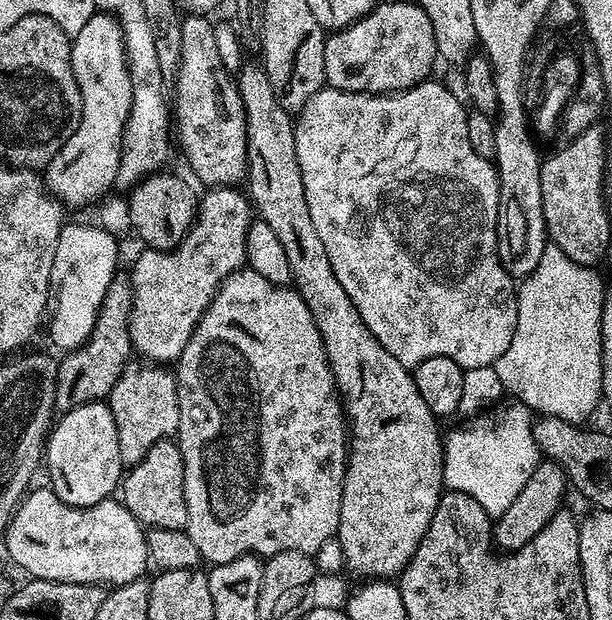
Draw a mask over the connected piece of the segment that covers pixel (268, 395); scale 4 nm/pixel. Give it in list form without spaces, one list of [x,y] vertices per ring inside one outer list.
[[[241,267],[235,273],[225,279],[220,284],[220,289],[214,295],[214,299],[210,303],[210,307],[202,315],[202,319],[192,329],[190,339],[186,343],[186,347],[182,351],[180,358],[174,363],[174,372],[176,375],[176,391],[178,393],[178,427],[176,428],[175,440],[182,451],[182,463],[184,464],[184,490],[186,491],[186,519],[188,524],[186,532],[190,535],[190,539],[194,539],[194,547],[198,547],[201,558],[205,562],[212,565],[221,565],[222,563],[230,563],[230,559],[238,559],[247,553],[253,554],[261,559],[273,557],[275,553],[282,551],[298,551],[309,555],[316,555],[316,552],[327,543],[333,540],[338,531],[338,523],[340,522],[340,508],[342,507],[342,487],[344,486],[344,472],[348,466],[348,431],[346,428],[346,418],[344,415],[344,402],[336,389],[336,376],[330,371],[328,360],[326,359],[326,351],[322,343],[322,335],[318,331],[318,327],[314,323],[314,315],[310,315],[310,307],[306,307],[306,303],[295,291],[295,288],[288,285],[275,285],[270,283],[270,279],[262,279],[262,275],[258,275],[258,271],[247,267]]]

